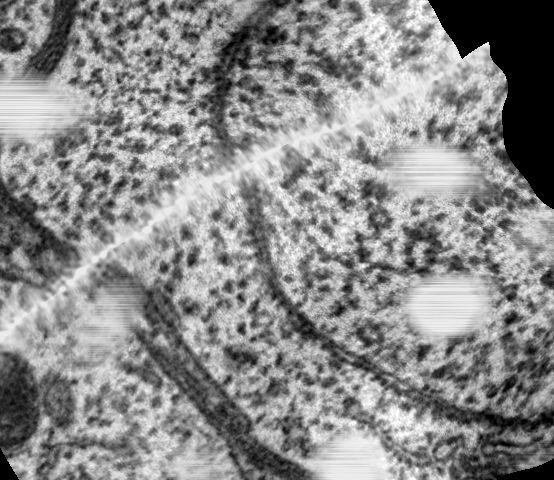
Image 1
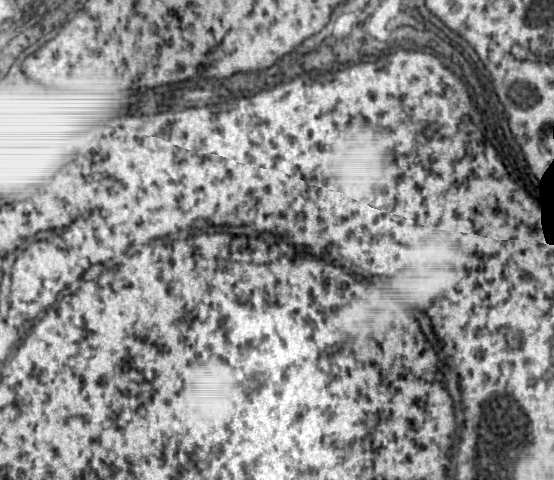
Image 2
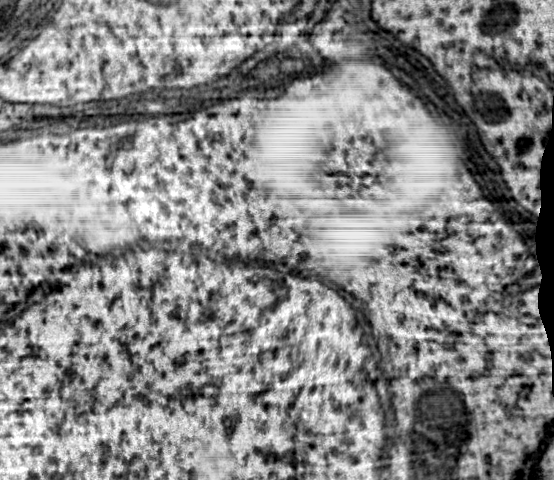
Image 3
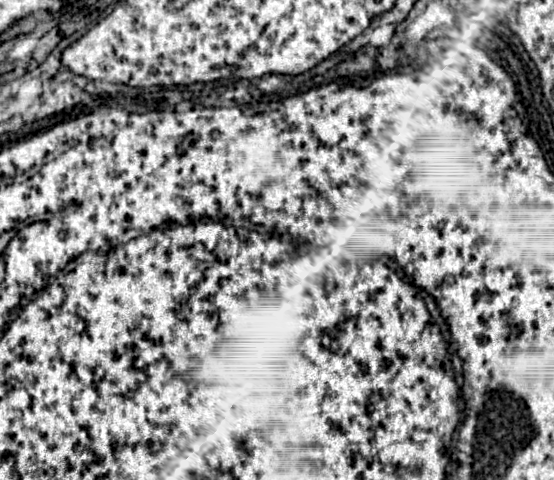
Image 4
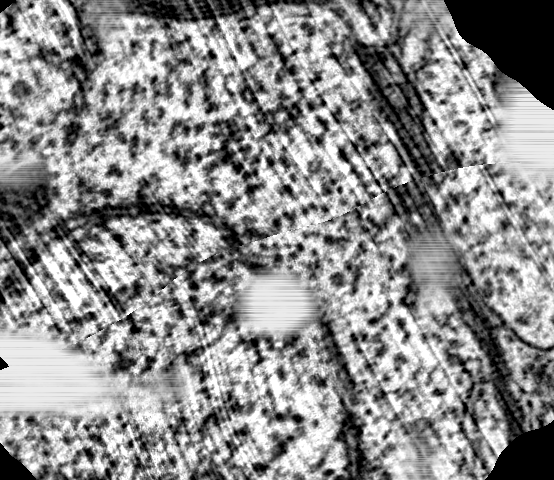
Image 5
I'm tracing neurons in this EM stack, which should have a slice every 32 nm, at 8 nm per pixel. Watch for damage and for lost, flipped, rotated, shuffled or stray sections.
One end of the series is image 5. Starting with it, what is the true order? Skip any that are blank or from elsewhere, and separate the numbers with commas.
5, 3, 2, 4, 1

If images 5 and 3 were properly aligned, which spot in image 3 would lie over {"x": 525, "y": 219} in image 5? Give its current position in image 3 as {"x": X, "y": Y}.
{"x": 87, "y": 21}

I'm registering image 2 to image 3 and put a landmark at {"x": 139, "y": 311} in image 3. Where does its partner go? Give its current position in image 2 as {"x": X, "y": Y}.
{"x": 200, "y": 295}

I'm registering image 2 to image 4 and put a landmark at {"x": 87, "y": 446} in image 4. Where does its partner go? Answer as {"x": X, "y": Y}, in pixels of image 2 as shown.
{"x": 102, "y": 460}

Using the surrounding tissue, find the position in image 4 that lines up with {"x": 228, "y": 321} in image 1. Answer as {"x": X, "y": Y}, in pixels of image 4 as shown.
{"x": 220, "y": 156}

